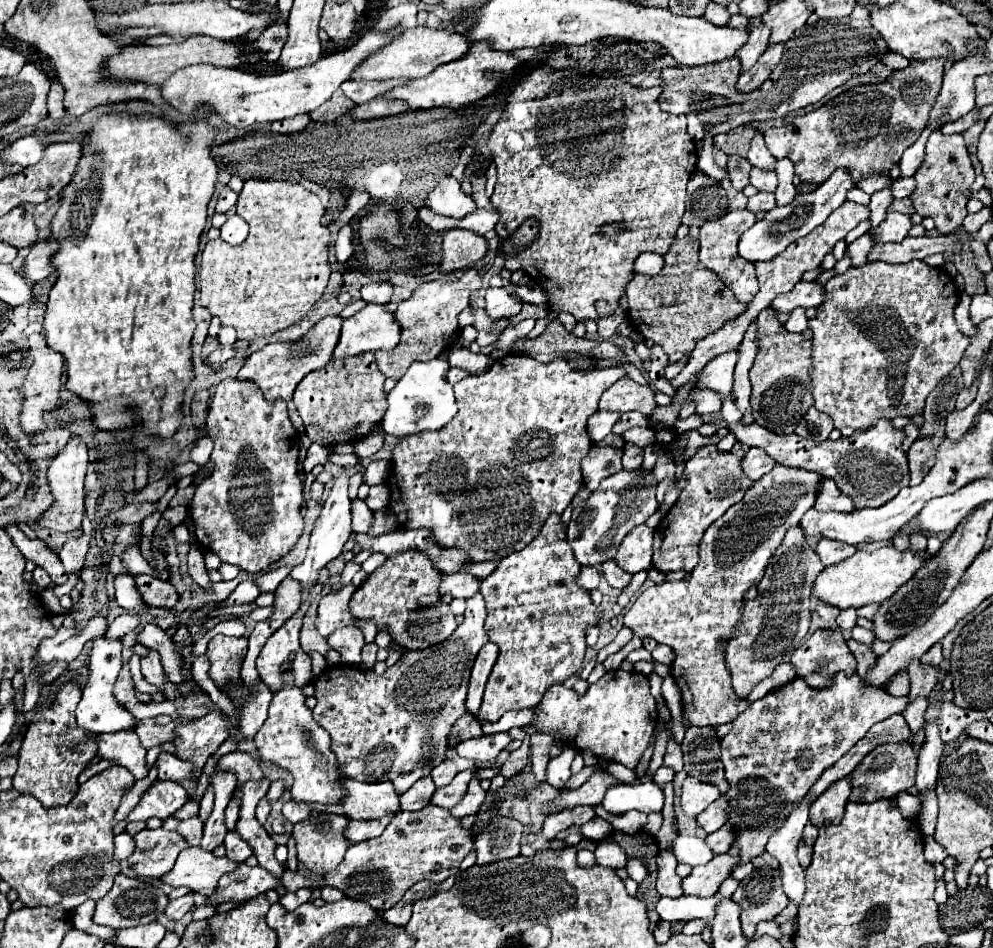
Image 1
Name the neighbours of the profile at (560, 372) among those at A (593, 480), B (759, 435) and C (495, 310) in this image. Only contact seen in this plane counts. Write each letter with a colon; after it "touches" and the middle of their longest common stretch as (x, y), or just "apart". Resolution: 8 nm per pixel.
A: touches (581, 462)
B: apart
C: apart

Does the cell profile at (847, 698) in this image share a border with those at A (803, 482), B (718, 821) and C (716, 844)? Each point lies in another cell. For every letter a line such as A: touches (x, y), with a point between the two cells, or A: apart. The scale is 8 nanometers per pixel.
A: touches (741, 712)
B: touches (726, 808)
C: touches (733, 833)

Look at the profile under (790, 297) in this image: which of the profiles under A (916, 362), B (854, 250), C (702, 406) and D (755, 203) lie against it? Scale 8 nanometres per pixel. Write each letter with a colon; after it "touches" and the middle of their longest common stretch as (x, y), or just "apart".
A: touches (822, 297)
B: apart
C: apart
D: apart

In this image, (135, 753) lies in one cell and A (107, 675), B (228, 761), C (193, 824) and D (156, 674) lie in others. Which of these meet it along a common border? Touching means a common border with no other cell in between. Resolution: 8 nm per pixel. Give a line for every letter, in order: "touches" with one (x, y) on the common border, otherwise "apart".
A: touches (114, 731)
B: apart
C: apart
D: apart

